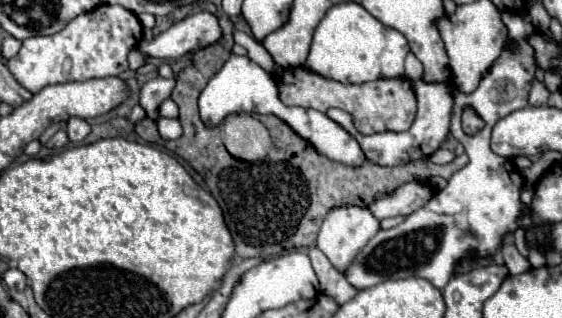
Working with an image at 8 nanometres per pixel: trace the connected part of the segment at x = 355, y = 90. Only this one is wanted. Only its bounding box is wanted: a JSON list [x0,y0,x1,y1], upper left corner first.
[277,67,417,135]

